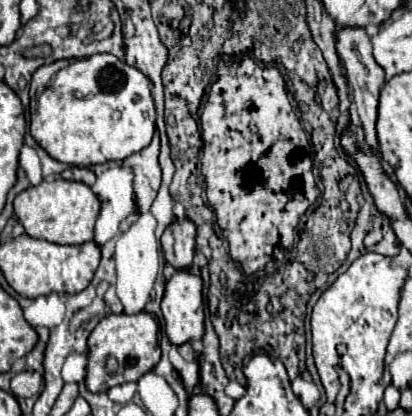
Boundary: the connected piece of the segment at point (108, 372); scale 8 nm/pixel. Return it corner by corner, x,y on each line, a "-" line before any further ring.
138,312
134,316
130,314
108,314
104,316
98,326
92,330
88,338
88,374
86,374
86,386
90,392
106,392
112,386
126,384
126,382
138,382
140,376
150,372
160,360
160,346
158,346
158,324
150,312

